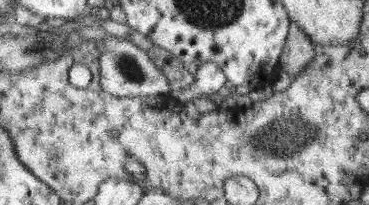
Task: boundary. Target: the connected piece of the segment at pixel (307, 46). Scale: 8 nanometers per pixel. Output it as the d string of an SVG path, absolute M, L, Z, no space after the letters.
M292 22L289 37L282 52L280 68L292 80L296 79L310 66L316 54L316 45L312 42L312 38L298 24Z

